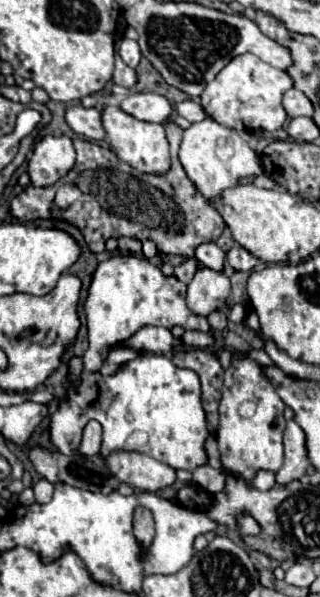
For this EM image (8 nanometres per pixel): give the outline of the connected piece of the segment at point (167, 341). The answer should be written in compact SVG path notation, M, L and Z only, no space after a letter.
M151 325L139 329L129 339L119 343L119 347L131 347L135 351L149 351L149 353L169 353L173 351L175 345L179 345L179 339L173 339L169 329Z

